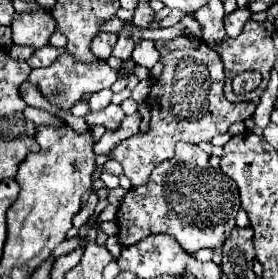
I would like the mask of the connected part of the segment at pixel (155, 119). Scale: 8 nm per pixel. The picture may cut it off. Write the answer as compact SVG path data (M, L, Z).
M178 36L174 40L158 40L156 48L160 52L160 62L164 64L164 72L154 78L152 90L148 94L148 104L152 110L152 122L150 122L150 132L148 134L136 134L130 140L126 140L126 144L114 148L114 160L118 160L124 168L124 174L128 176L128 180L132 182L132 188L138 188L142 184L148 182L150 172L164 160L168 160L170 156L174 156L174 144L178 142L190 142L190 144L200 144L200 142L210 142L216 134L224 134L228 132L228 128L234 122L244 122L246 118L250 118L256 110L256 106L252 102L244 102L244 104L232 104L224 98L224 66L220 56L210 50L202 40L198 38L190 38L190 36Z

